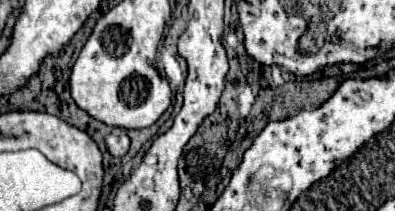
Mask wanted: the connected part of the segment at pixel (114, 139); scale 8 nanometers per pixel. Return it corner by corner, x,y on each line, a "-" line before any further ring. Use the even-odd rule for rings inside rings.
112,129
112,133
106,137
106,147
108,147
110,155
124,157
130,147
130,139
126,135
126,129

